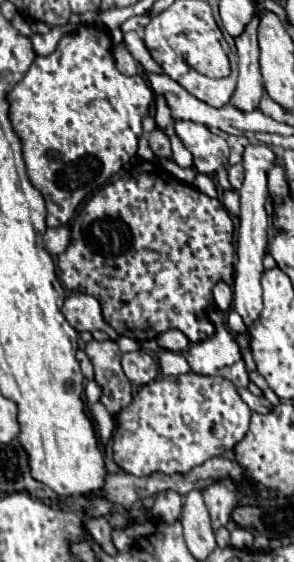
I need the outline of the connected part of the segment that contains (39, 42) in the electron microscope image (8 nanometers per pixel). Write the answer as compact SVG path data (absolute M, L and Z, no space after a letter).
M68 23L68 25L64 25L64 27L52 27L52 29L50 29L48 33L44 33L44 35L34 33L34 35L30 37L34 53L36 53L36 55L50 55L50 53L54 51L54 47L58 45L58 39L60 39L62 35L68 35L68 33L74 31L76 27L78 27L78 25Z

